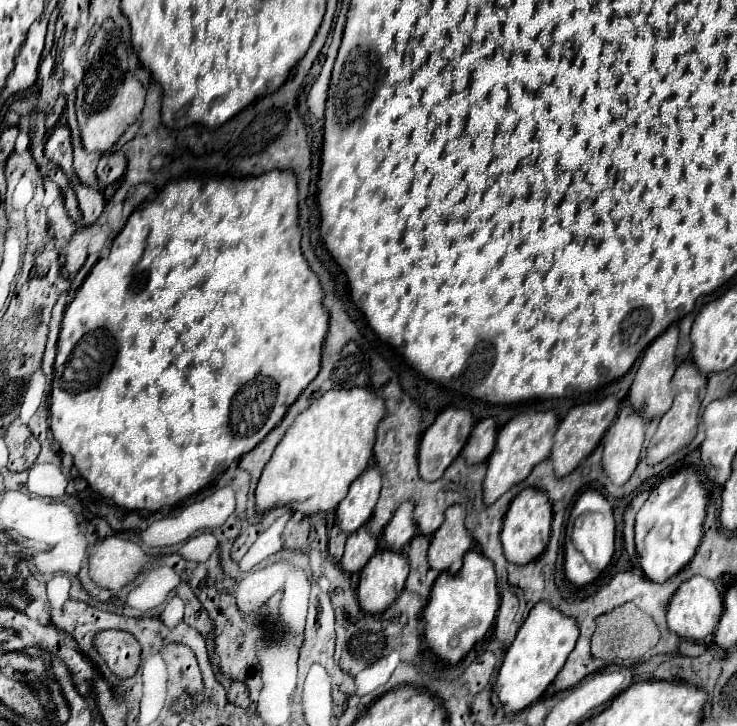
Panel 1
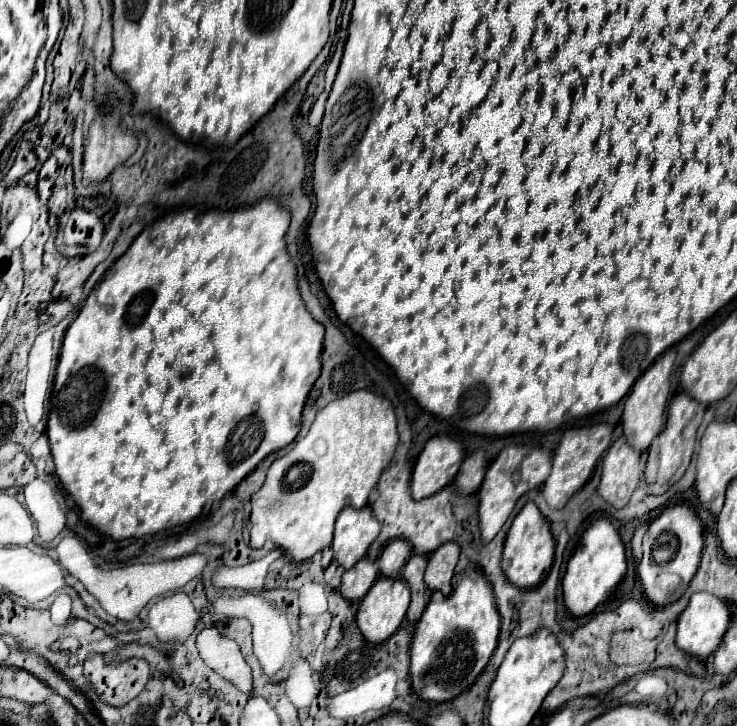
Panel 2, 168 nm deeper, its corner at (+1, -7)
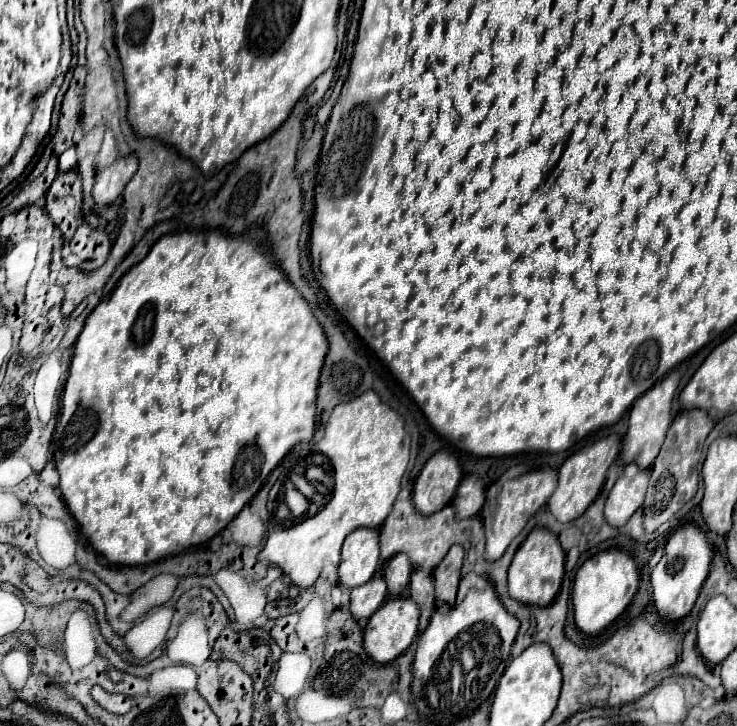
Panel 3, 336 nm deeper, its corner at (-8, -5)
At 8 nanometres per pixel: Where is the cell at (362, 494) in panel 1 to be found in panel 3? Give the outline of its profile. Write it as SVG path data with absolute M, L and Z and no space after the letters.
M359 528L351 532L341 550L339 564L339 584L353 590L367 584L379 562L379 532Z

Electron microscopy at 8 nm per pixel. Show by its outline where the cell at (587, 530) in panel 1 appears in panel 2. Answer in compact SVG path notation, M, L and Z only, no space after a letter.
M594 518L588 528L582 532L580 544L572 558L568 560L566 574L562 578L562 592L566 608L574 616L590 614L600 602L604 602L616 584L624 578L626 572L626 556L624 544L616 532L616 528L606 518Z

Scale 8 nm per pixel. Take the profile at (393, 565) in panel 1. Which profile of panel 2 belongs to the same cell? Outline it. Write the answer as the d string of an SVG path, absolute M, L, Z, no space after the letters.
M378 578L360 600L356 624L370 642L384 642L402 626L410 590L402 578Z

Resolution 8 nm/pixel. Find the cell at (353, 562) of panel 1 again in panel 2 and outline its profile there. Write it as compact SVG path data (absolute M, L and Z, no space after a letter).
M360 558L350 570L344 570L342 574L342 586L340 592L346 600L360 600L370 586L374 584L376 576L378 576L378 564L370 558Z

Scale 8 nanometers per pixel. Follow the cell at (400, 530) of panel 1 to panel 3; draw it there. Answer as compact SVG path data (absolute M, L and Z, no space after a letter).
M397 554L387 562L385 568L385 582L387 582L387 592L393 598L399 598L405 594L405 586L409 584L413 566L405 554Z

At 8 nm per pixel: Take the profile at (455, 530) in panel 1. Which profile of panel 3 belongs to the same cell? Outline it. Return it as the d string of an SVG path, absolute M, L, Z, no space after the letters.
M459 544L451 546L447 556L441 560L441 564L433 572L433 582L435 582L435 596L437 602L455 604L455 594L457 594L457 584L461 580L461 564L463 564L463 548Z

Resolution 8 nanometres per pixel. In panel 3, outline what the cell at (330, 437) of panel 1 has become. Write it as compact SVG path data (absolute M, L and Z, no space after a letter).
M369 390L353 402L335 406L325 424L323 438L315 450L301 460L309 480L333 486L329 502L315 514L291 528L269 528L269 538L259 552L259 562L281 568L281 572L301 590L311 588L327 566L337 568L341 562L343 540L355 528L379 528L391 514L399 494L401 476L409 462L409 434L401 416Z

